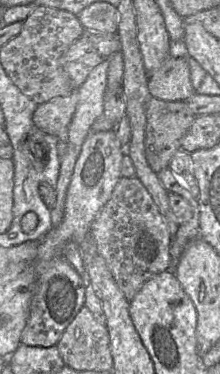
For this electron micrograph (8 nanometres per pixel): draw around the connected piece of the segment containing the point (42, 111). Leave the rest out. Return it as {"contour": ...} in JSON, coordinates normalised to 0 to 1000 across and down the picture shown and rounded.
{"contour":[[[332,241],[305,257],[250,259],[177,278],[145,321],[195,353],[295,372],[355,275],[355,246]]]}

